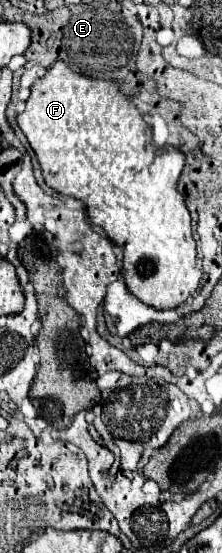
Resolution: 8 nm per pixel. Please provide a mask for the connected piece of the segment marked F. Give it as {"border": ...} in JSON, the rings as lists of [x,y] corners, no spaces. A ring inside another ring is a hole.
{"border":[[[55,61],[31,87],[31,97],[25,111],[17,115],[17,123],[41,163],[45,183],[57,193],[83,201],[89,219],[123,247],[123,279],[139,301],[155,309],[175,309],[197,291],[203,273],[197,269],[191,215],[185,197],[177,189],[185,155],[171,145],[153,145],[151,129],[145,125],[141,111],[129,101],[129,95],[121,91],[117,81],[93,79],[73,71],[63,61]]]}

